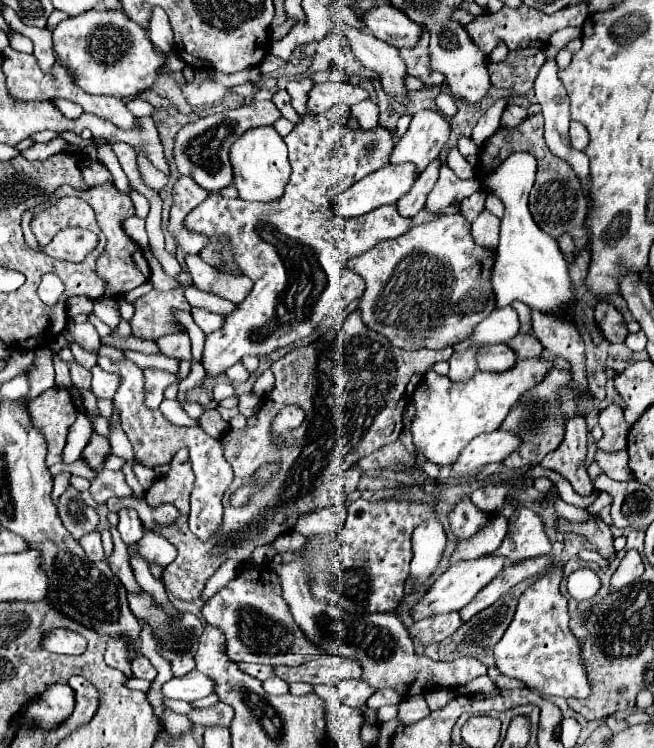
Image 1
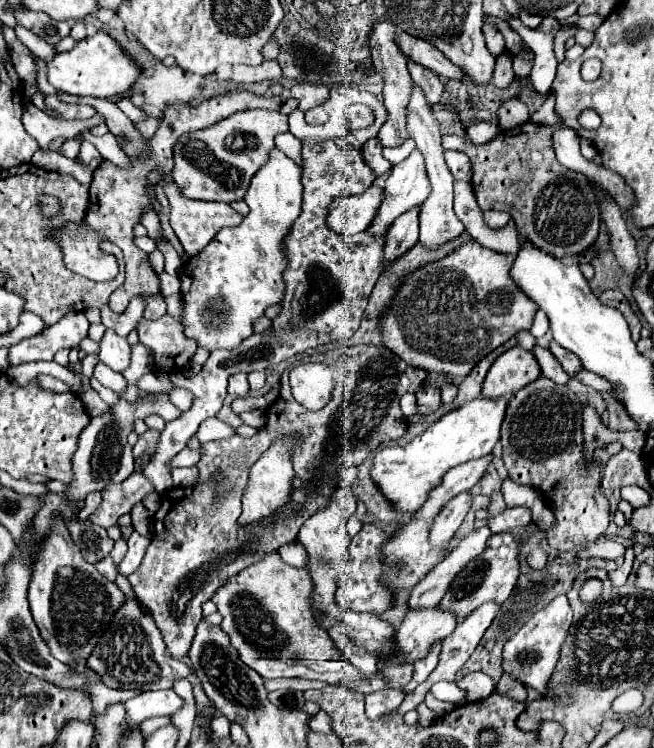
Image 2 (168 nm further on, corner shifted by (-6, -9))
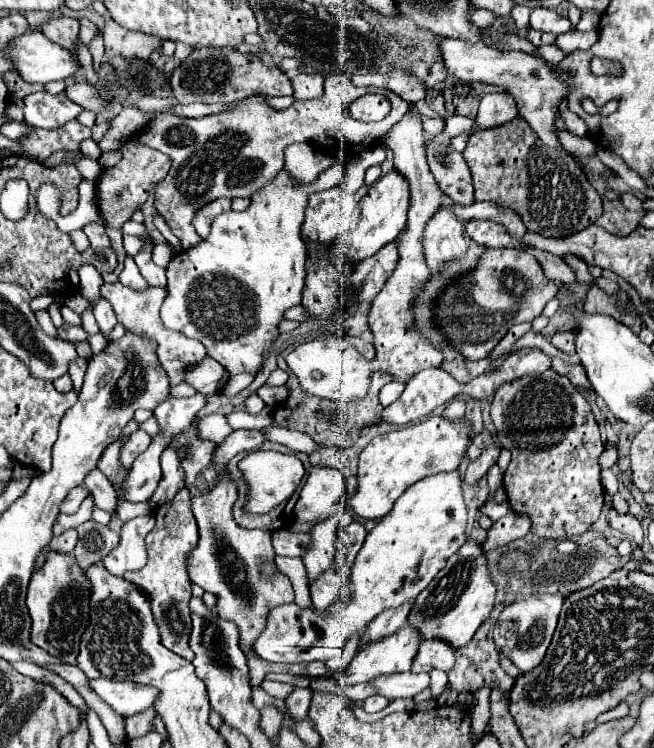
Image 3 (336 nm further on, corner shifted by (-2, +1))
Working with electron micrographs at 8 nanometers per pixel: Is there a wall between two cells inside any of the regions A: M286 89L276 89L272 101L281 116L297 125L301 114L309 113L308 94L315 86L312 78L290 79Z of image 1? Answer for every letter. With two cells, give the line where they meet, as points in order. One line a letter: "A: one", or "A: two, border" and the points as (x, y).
A: two, border (286, 89), (291, 99), (292, 107), (299, 115)

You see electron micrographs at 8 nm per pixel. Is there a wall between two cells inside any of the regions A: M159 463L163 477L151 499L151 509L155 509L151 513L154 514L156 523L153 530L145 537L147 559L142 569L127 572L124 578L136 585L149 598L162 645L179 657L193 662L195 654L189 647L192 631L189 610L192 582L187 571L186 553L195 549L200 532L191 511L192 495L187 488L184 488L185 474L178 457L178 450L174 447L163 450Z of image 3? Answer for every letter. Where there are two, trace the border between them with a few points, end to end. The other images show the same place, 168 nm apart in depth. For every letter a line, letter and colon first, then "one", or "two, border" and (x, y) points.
A: two, border (183, 488), (170, 500), (155, 509)

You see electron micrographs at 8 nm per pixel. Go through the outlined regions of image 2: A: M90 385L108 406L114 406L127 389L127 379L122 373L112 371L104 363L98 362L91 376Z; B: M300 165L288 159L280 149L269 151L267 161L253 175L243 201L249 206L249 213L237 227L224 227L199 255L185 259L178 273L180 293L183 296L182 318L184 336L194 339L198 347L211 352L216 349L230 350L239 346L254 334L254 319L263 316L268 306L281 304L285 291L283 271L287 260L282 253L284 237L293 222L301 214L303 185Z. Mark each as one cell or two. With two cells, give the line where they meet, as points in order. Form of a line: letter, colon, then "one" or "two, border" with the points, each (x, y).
A: two, border (93, 374), (102, 384), (120, 396)
B: one

